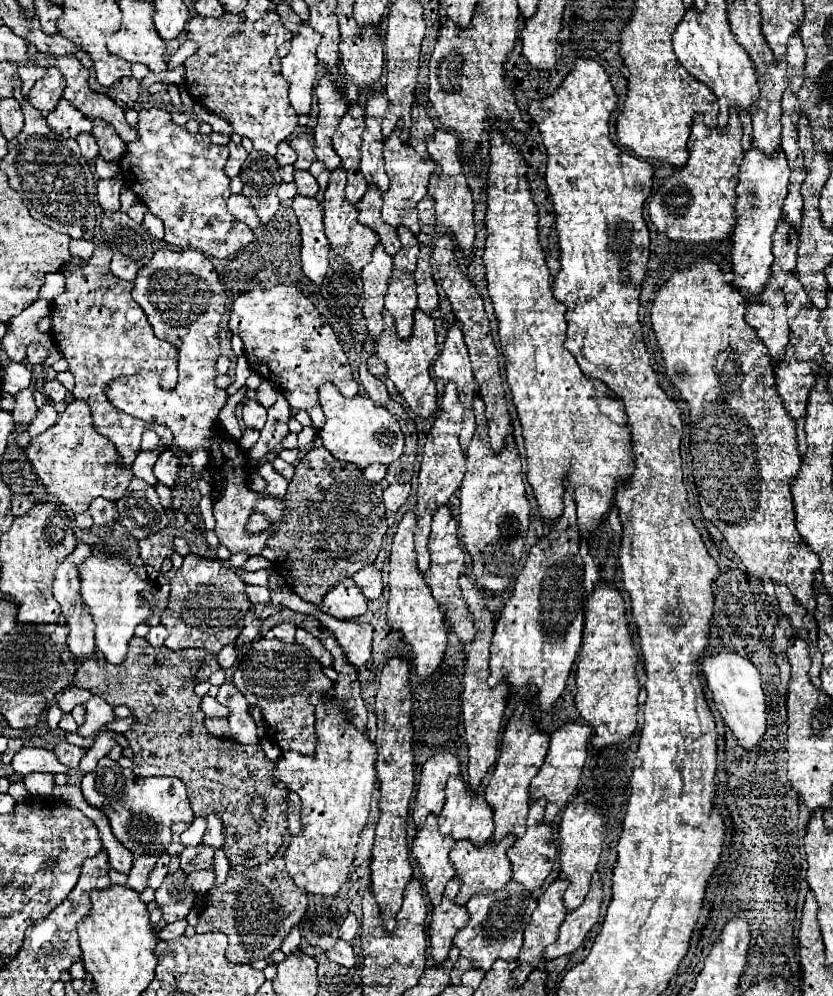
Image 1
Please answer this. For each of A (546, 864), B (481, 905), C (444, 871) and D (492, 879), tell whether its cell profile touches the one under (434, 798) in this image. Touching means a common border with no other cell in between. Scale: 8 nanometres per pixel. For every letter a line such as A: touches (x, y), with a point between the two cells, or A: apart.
A: apart
B: apart
C: touches (426, 820)
D: apart

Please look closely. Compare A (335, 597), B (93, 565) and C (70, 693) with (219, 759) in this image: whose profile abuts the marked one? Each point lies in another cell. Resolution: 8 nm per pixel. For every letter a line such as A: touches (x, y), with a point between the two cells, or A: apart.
A: apart
B: touches (124, 658)
C: touches (84, 687)

